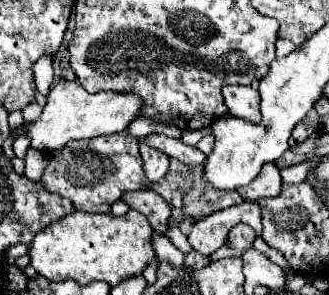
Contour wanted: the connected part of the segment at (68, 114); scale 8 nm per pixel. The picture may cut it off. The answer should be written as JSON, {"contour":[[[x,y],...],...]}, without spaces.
{"contour":[[[60,80],[58,84],[52,86],[48,104],[44,106],[44,112],[38,122],[30,126],[22,126],[20,132],[28,132],[32,140],[32,148],[36,150],[56,150],[62,148],[68,140],[78,140],[78,138],[96,138],[104,134],[116,134],[124,132],[132,120],[140,116],[142,98],[136,94],[128,92],[96,92],[88,94],[80,82],[66,82]]]}

